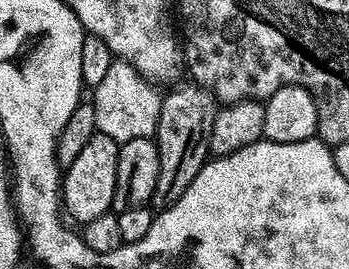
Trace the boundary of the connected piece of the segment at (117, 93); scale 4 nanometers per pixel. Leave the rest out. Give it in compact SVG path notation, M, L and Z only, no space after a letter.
M116 59L109 66L105 78L93 90L95 127L119 144L133 138L151 138L156 135L159 122L161 96L144 80L132 64Z

